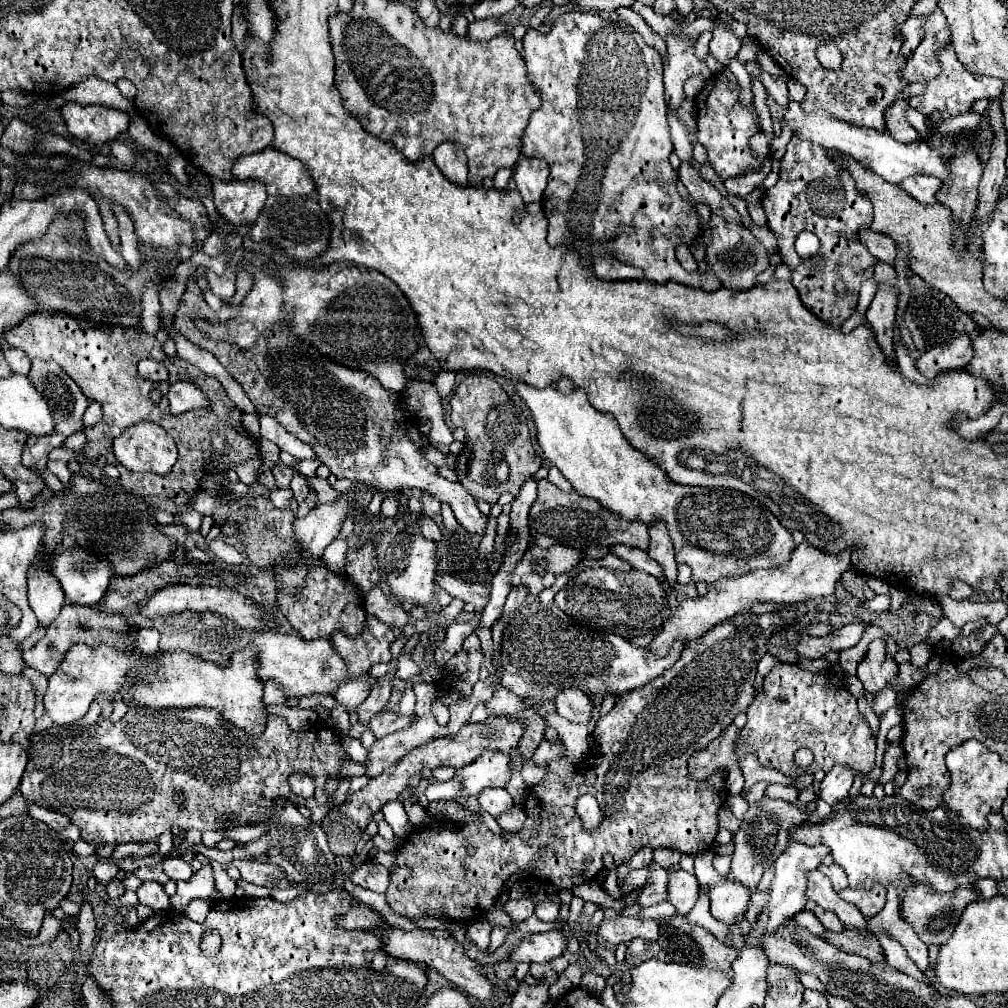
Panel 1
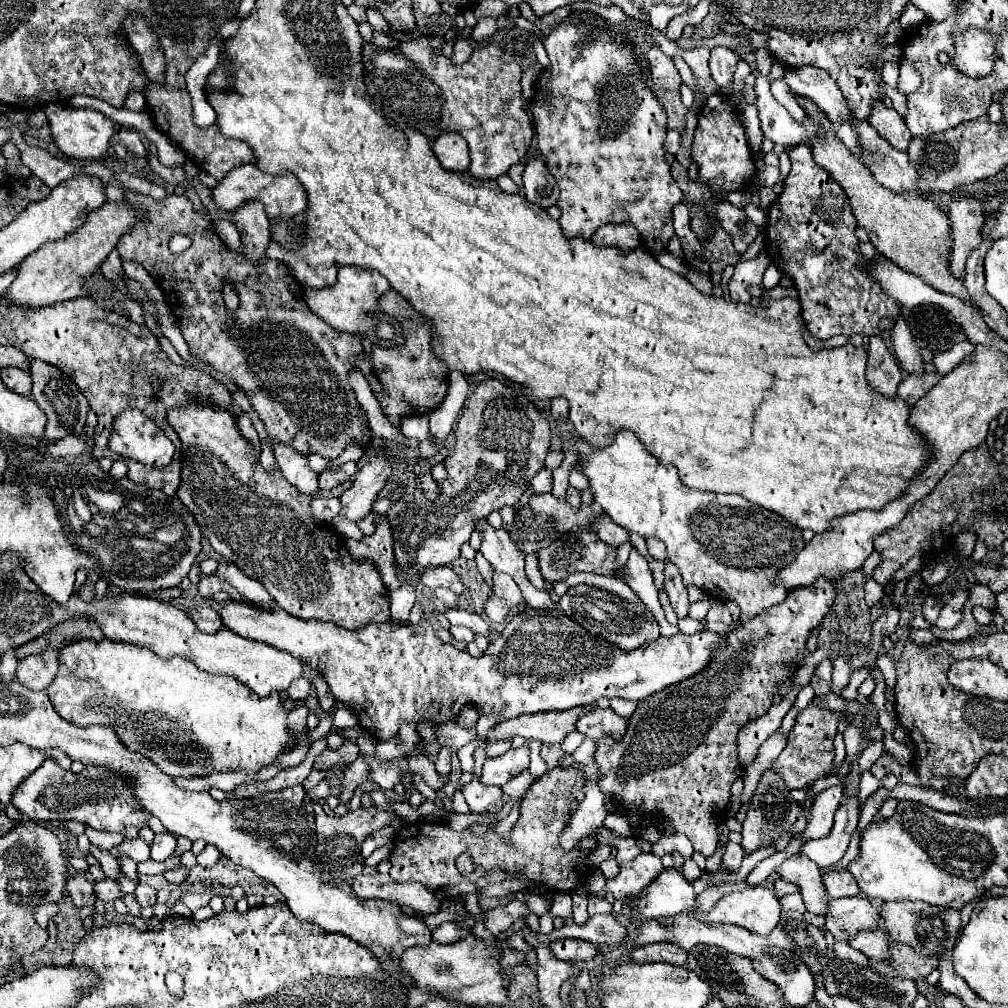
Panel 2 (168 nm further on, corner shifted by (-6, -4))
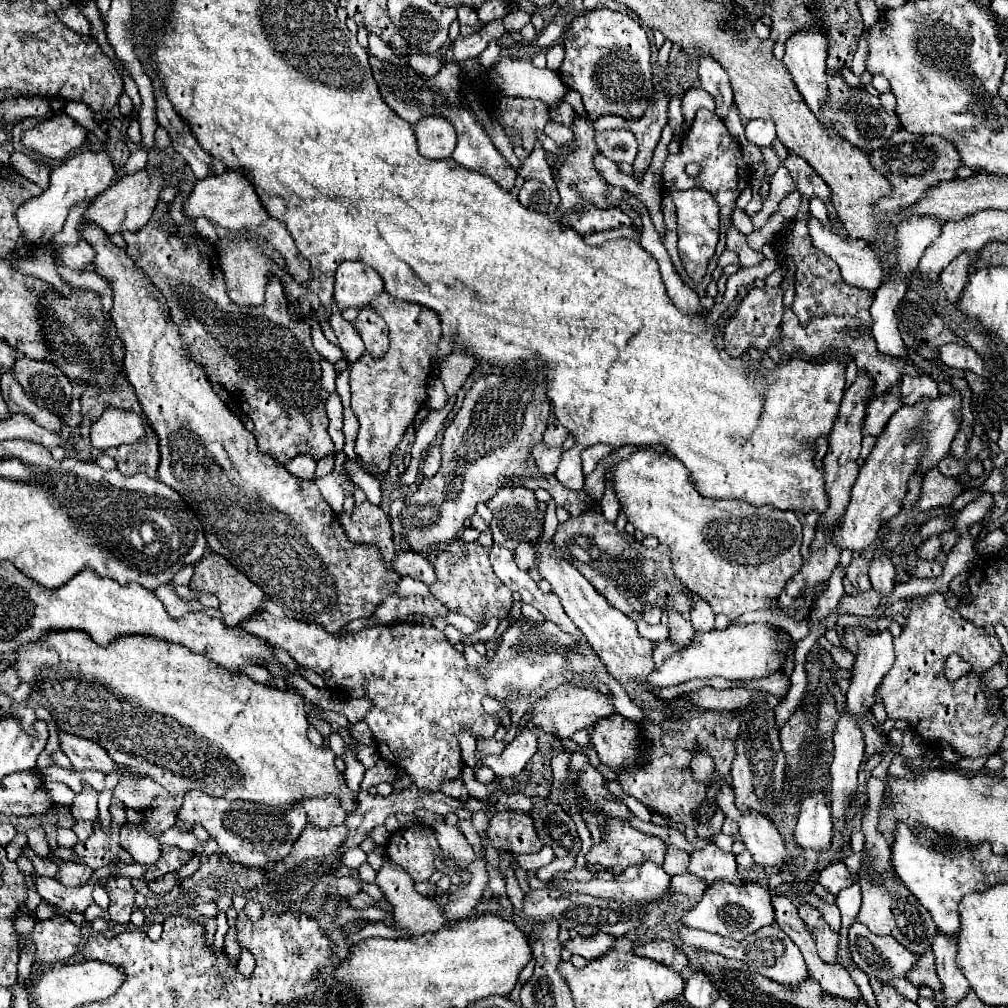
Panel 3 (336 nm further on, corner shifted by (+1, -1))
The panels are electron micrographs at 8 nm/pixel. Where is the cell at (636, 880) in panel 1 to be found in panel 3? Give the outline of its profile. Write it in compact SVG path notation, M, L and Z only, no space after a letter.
M770 925L770 927L762 927L760 931L748 935L742 941L736 941L732 937L722 937L716 933L706 933L700 929L690 929L690 927L680 927L676 931L676 935L692 947L702 947L706 951L718 951L720 955L726 955L730 959L738 959L744 963L754 963L754 971L758 971L760 975L782 983L790 989L798 989L806 979L808 979L808 971L806 971L806 963L802 959L802 953L798 951L798 947L792 943L792 939L778 927L778 925Z

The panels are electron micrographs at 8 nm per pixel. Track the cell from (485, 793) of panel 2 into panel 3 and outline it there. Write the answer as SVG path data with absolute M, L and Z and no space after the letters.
M454 779L454 781L450 781L450 783L442 783L440 791L442 791L444 795L448 795L448 797L454 797L454 799L468 799L468 797L470 797L468 789L464 787L464 783L462 783L460 779Z

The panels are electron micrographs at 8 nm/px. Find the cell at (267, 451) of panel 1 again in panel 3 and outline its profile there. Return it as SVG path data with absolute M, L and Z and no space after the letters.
M298 455L296 459L288 461L284 467L286 467L294 477L300 477L300 479L314 479L316 461L310 459L308 455Z

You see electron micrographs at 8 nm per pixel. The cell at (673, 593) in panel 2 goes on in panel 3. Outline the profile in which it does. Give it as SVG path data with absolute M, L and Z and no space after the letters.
M668 611L668 627L670 627L670 639L674 639L676 643L686 643L694 635L692 623L688 623L678 611Z

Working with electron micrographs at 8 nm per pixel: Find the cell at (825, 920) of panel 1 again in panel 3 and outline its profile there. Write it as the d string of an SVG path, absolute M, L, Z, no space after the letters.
M856 921L848 933L848 947L852 961L868 975L880 981L904 977L904 973L916 963L916 955L906 951L890 937L874 935L864 923Z

